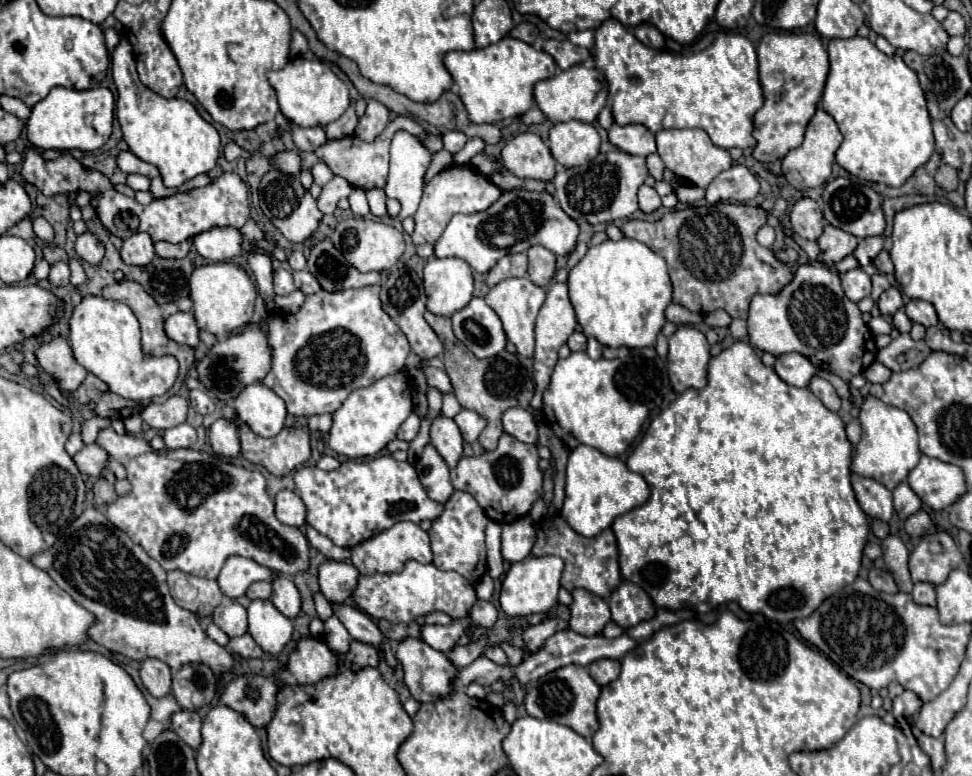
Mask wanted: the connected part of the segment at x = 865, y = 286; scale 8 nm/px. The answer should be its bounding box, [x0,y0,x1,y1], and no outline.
[841,267,871,303]

